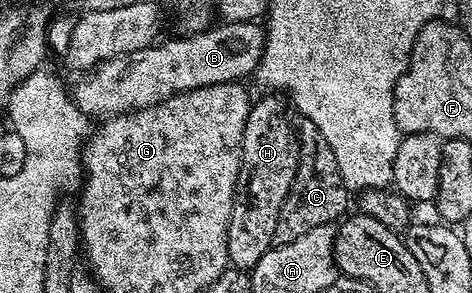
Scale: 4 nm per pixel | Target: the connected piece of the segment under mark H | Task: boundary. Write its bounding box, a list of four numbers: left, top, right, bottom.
[227,92,299,271]

